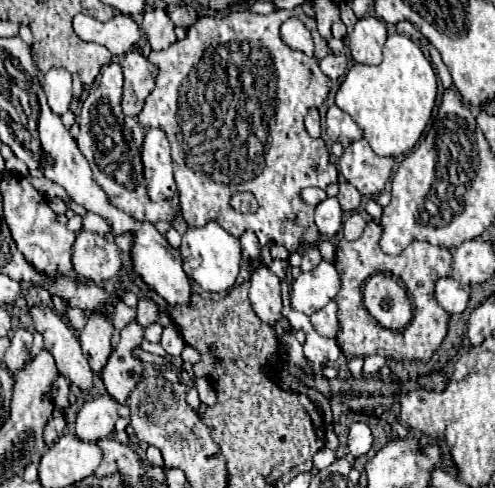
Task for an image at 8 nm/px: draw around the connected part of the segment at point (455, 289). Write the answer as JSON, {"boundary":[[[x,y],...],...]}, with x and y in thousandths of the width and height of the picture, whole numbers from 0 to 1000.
{"boundary":[[[889,568],[877,580],[877,609],[897,637],[933,641],[945,625],[945,609],[949,609],[945,592],[949,592],[945,584],[933,584],[913,568]]]}

